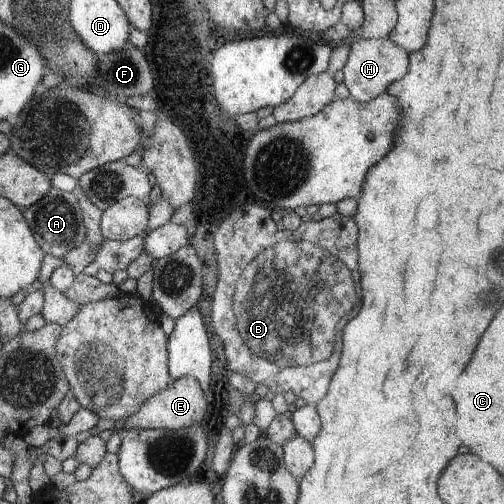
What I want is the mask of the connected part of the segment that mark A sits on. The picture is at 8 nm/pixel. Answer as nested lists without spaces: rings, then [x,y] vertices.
[[[60,189],[52,190],[36,204],[23,209],[23,215],[44,254],[63,258],[67,252],[85,241],[85,226],[81,215],[81,206],[74,192]]]

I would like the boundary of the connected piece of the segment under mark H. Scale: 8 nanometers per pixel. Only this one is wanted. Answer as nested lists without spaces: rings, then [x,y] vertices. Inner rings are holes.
[[[388,39],[350,40],[351,49],[347,63],[344,65],[344,84],[349,96],[359,103],[367,103],[378,95],[387,92],[387,88],[398,79],[404,78],[409,71],[409,53],[401,46]]]

